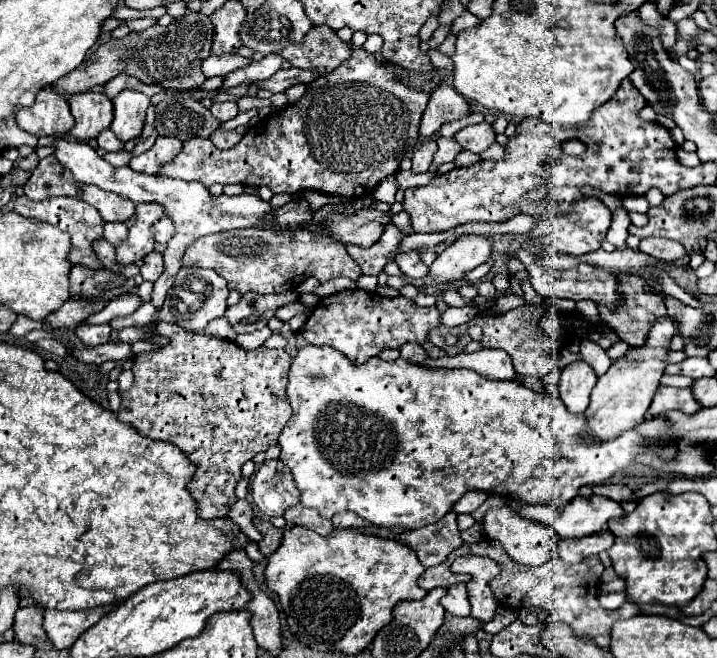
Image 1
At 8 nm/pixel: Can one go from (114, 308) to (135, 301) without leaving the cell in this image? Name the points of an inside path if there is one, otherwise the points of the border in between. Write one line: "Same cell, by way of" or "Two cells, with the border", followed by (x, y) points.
Same cell, by way of (124, 306)

